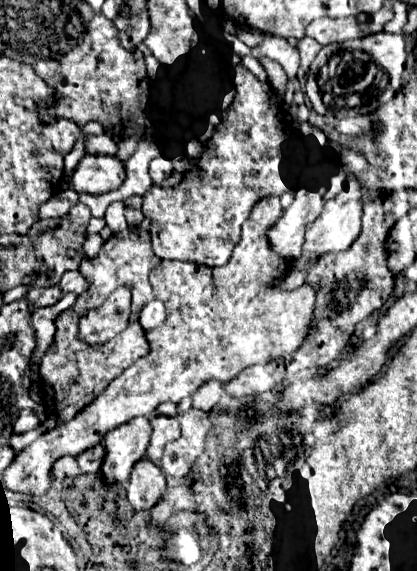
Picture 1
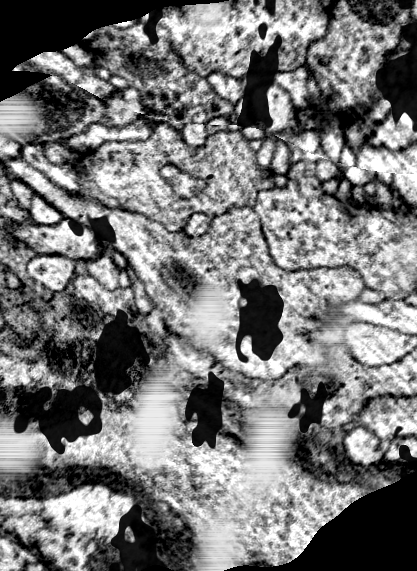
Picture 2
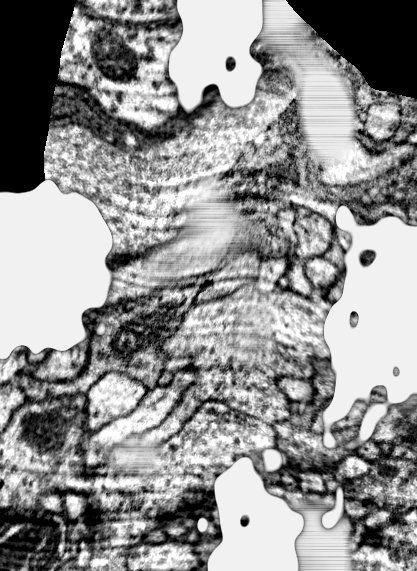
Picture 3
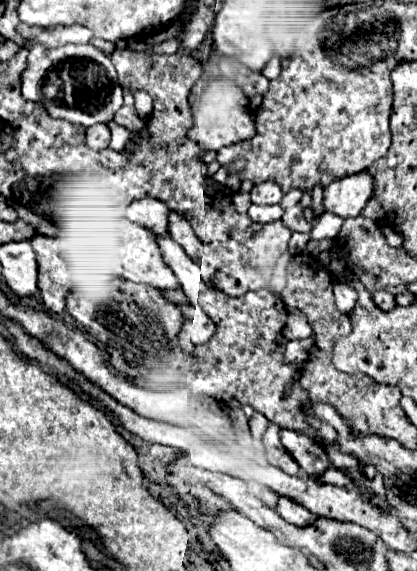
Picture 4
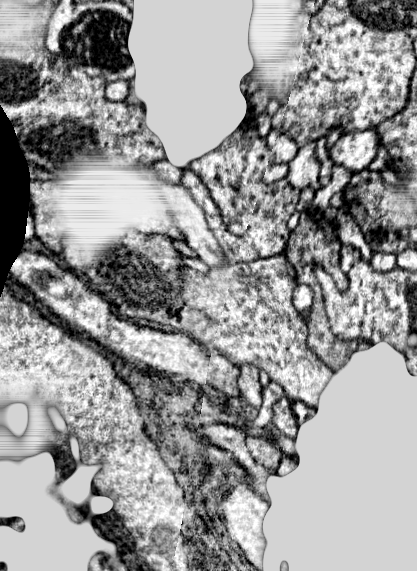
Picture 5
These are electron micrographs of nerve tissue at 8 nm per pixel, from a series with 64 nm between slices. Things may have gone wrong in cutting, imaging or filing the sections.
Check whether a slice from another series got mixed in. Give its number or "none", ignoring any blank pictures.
none

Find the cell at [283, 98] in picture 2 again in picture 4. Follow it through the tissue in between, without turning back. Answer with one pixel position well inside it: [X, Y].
[346, 198]

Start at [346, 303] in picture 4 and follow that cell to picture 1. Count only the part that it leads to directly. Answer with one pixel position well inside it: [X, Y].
[73, 281]

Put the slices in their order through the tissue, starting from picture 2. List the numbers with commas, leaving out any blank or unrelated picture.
2, 1, 3, 5, 4

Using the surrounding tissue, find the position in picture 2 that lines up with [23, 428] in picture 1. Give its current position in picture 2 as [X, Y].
[39, 149]

